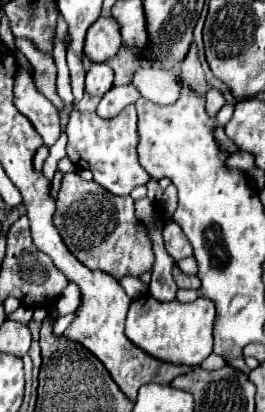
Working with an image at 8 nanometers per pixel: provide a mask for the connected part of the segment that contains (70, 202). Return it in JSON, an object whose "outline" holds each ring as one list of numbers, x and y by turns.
{"outline":[[66,173,58,191,52,223,70,253,90,269,100,269,114,279,122,279,126,275,140,277,152,267,152,245,146,233,138,227,130,195,112,195,98,183,84,181,78,173]]}

